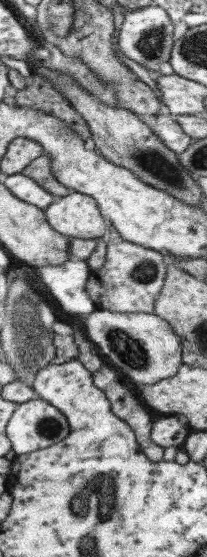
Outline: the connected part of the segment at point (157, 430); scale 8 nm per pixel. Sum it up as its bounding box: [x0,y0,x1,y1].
[150,415,190,448]

